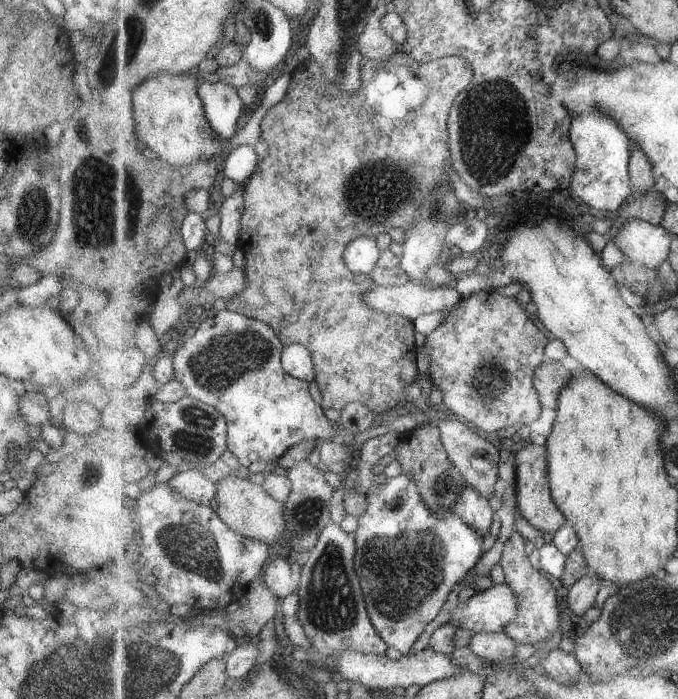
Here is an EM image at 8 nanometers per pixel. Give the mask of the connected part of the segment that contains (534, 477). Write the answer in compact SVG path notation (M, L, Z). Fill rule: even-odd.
M528 444L521 448L515 455L515 464L517 464L517 487L515 488L515 497L517 510L525 520L529 520L529 524L533 528L537 528L540 532L557 532L559 528L564 527L565 514L561 512L561 508L557 506L553 500L552 489L549 482L549 466L548 466L548 449L545 445L537 446L537 444Z

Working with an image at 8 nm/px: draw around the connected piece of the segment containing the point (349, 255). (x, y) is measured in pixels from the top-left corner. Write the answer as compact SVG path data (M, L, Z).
M359 236L345 250L345 260L349 260L349 268L353 268L353 272L370 276L377 267L382 252L381 249L377 248L375 236Z

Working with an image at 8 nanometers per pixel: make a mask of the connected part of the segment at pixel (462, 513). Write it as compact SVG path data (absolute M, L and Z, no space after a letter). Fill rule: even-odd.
M465 486L461 492L461 498L456 506L452 508L452 513L463 518L471 528L479 530L481 534L487 534L493 522L493 508L485 496L481 496L479 490L473 486Z

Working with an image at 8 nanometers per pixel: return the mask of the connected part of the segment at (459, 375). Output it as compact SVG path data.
M493 289L475 292L463 298L455 308L444 311L444 320L424 342L431 354L429 375L434 386L443 390L444 409L489 435L508 426L529 425L543 412L544 406L533 382L537 368L545 363L545 348L551 338L547 338L531 314L519 306L517 299L517 296L507 297Z

